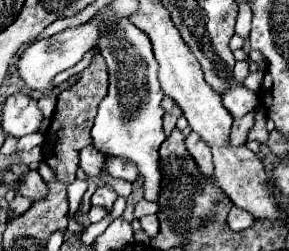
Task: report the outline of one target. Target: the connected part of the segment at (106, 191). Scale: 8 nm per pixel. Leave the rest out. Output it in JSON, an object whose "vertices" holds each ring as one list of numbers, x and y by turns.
{"vertices":[[102,185,94,195,92,195,92,205,100,205,100,207,106,207,108,211,112,209,114,201,116,201,116,191,110,187,110,185]]}

